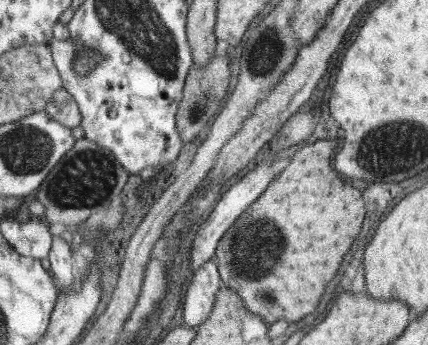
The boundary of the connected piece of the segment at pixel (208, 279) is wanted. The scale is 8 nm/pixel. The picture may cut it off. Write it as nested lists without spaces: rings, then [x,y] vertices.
[[[216,259],[209,260],[190,278],[182,318],[189,327],[198,327],[213,313],[213,306],[216,305],[217,294],[224,287],[224,280],[221,279]]]

